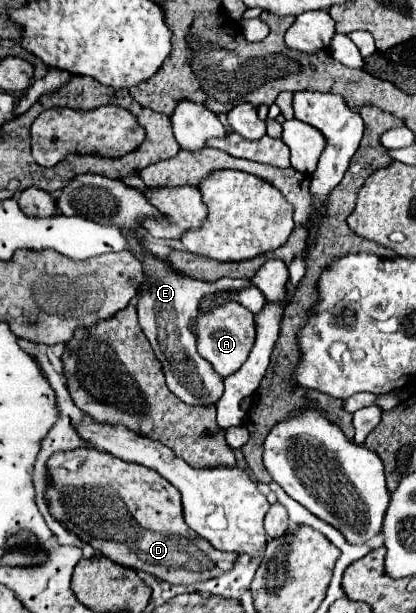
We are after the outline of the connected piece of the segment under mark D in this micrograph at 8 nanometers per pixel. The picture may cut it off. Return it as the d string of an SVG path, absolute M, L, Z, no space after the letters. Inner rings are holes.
M81 448L81 450L51 456L49 474L51 474L51 486L47 490L47 498L49 498L51 514L57 520L61 520L83 542L91 544L95 550L99 550L103 556L111 558L117 564L123 564L133 570L149 572L171 584L203 582L209 578L217 578L221 576L221 572L227 572L235 566L237 552L215 550L207 540L197 536L197 532L193 532L183 520L179 490L173 484L169 484L163 476L159 476L157 472L141 464L119 460L111 454L99 452L97 448ZM73 456L83 458L83 464L79 466L77 472L71 472L65 468L65 462L71 460Z

